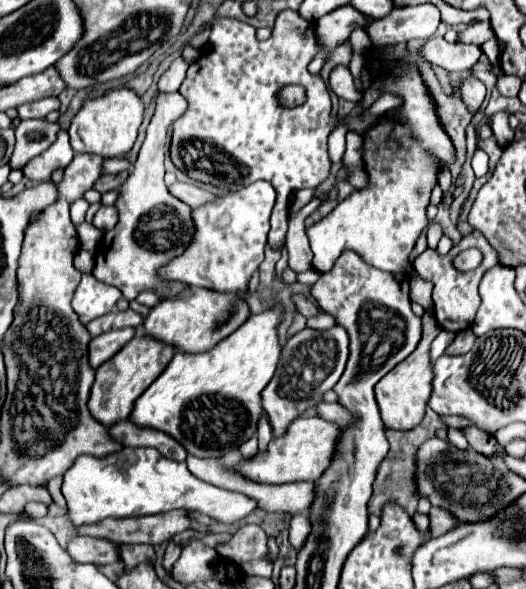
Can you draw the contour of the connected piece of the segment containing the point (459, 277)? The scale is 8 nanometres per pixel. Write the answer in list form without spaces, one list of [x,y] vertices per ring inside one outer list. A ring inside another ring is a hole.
[[[478,230],[466,234],[446,256],[440,256],[436,250],[426,248],[426,250],[416,258],[414,270],[416,270],[422,278],[426,278],[426,280],[430,280],[430,282],[434,284],[434,292],[432,292],[434,316],[436,316],[438,324],[440,324],[444,330],[460,332],[460,330],[466,330],[466,328],[472,326],[474,316],[476,316],[476,312],[478,312],[478,308],[480,308],[480,294],[478,294],[480,278],[482,278],[482,274],[486,274],[486,270],[490,270],[490,268],[496,266],[496,264],[498,264],[496,252],[492,250],[492,246],[488,244],[488,240],[486,240]],[[470,246],[482,250],[482,254],[484,254],[482,264],[480,264],[476,270],[472,270],[472,272],[456,272],[456,268],[452,266],[452,258],[454,258],[456,254],[460,254],[462,250],[470,248]]]

